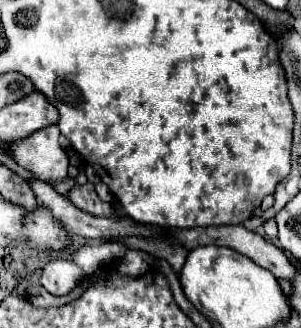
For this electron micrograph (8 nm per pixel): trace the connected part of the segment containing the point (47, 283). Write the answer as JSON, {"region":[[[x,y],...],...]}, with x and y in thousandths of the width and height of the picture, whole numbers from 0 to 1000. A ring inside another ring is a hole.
{"region":[[[169,790],[136,832],[136,869],[189,905],[229,899],[269,857],[276,857],[282,832],[276,820],[262,820],[243,796],[229,790]]]}

